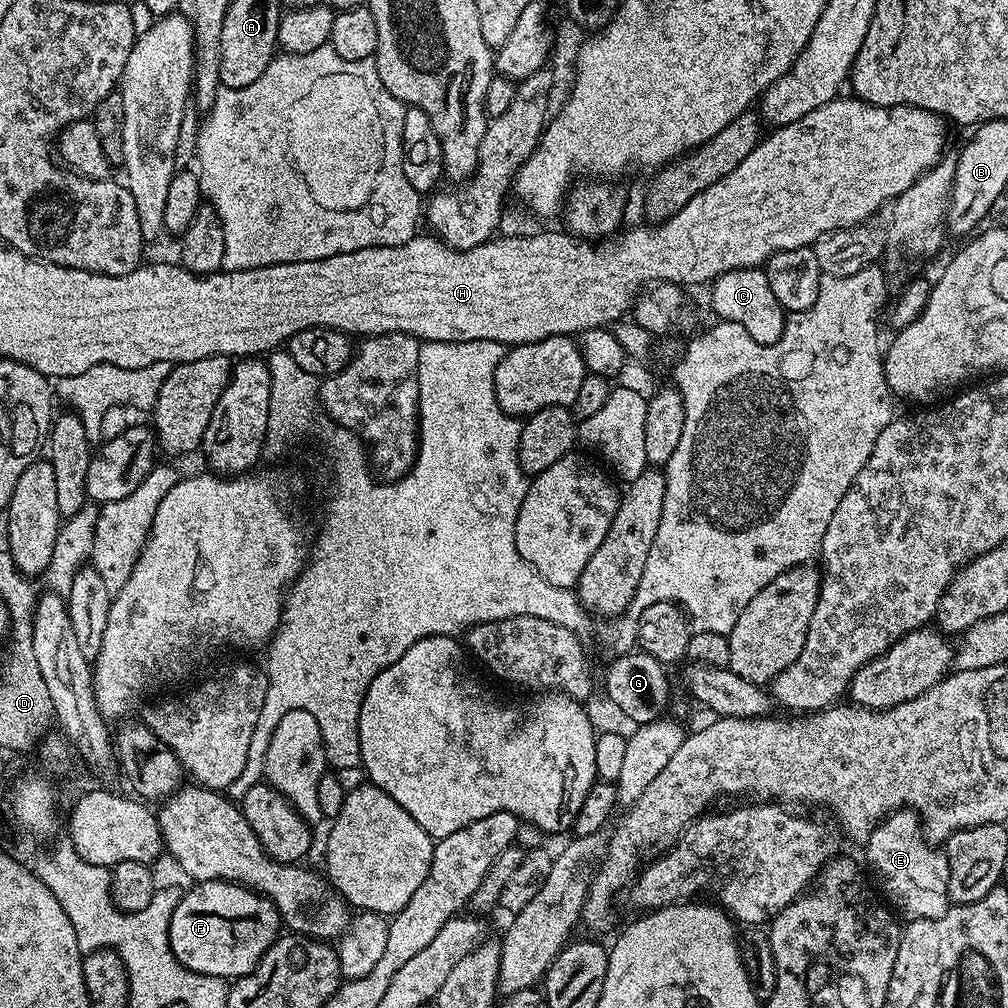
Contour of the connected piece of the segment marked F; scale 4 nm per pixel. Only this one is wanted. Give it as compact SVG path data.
M201 880L191 887L189 892L185 891L181 895L168 927L168 944L176 955L176 961L183 968L207 976L239 978L253 972L260 965L268 947L282 932L280 914L275 904L264 899L260 893L245 888L243 884L231 884L228 880Z

